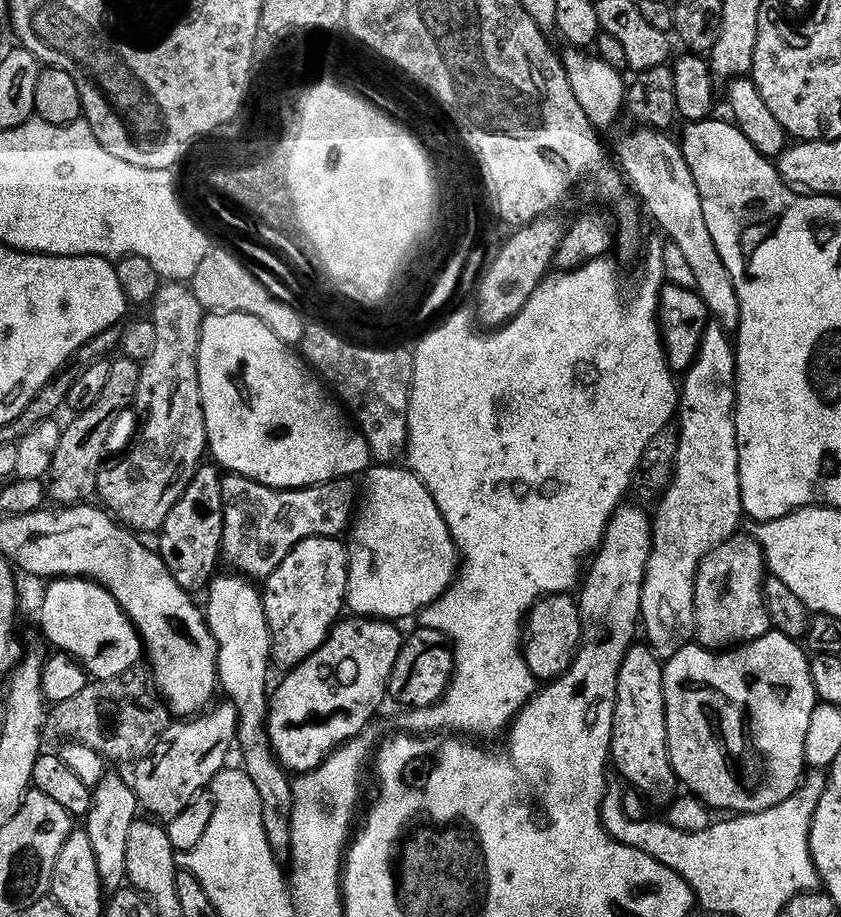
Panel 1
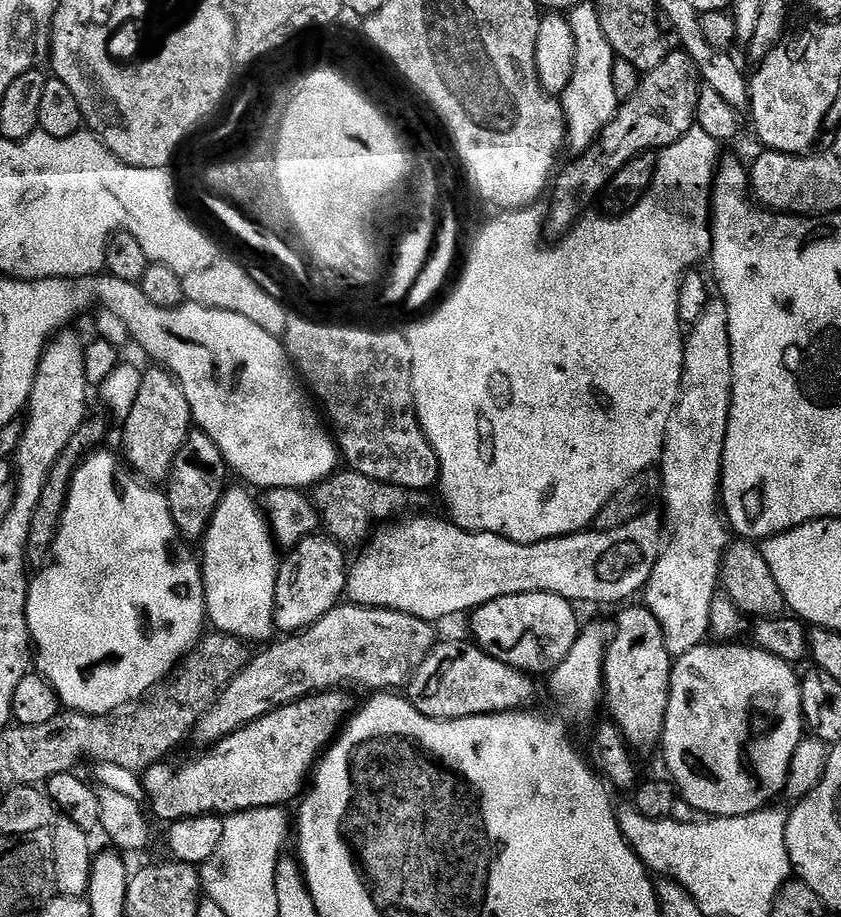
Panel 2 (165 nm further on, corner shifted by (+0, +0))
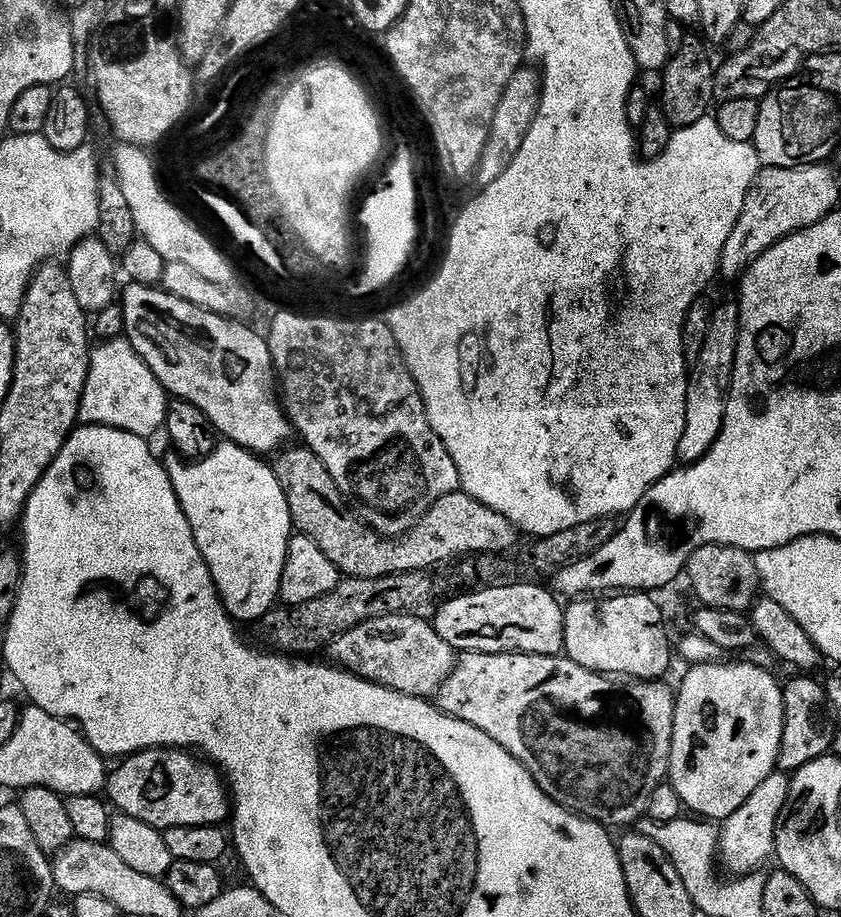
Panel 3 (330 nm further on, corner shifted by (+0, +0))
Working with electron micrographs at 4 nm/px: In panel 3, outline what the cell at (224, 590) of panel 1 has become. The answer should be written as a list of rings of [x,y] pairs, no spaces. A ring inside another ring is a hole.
[[[220,442],[212,451],[189,462],[179,454],[164,456],[162,463],[190,522],[194,542],[210,570],[220,601],[233,621],[262,620],[280,600],[282,570],[286,566],[288,542],[294,535],[294,525],[286,494],[276,477],[276,469],[267,459],[231,442]]]

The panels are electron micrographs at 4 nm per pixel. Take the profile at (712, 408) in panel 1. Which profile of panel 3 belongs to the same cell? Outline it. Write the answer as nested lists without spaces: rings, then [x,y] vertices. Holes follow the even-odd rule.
[[[717,303],[714,307],[714,318],[710,322],[710,334],[706,334],[706,346],[702,346],[702,354],[698,354],[698,362],[690,368],[686,398],[686,430],[682,430],[682,442],[678,442],[676,455],[681,465],[687,466],[701,460],[714,446],[718,434],[722,434],[728,395],[732,389],[739,337],[739,303]]]

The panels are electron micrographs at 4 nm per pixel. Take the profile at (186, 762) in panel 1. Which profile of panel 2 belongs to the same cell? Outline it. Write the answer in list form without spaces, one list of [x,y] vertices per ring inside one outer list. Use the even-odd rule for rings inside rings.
[[[341,602],[331,608],[317,624],[289,635],[281,644],[269,643],[265,647],[269,648],[261,656],[260,653],[253,655],[248,665],[220,693],[212,709],[196,723],[194,740],[204,744],[200,746],[214,745],[258,718],[269,716],[275,708],[292,704],[317,692],[331,692],[348,686],[344,684],[376,688],[372,690],[403,689],[437,643],[438,637],[432,633],[432,628],[429,621],[417,616],[407,616],[389,608],[364,608],[360,604]]]

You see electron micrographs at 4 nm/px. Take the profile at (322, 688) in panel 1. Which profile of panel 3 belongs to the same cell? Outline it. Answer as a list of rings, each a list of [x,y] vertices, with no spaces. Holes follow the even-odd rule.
[[[148,748],[117,764],[120,765],[111,769],[106,781],[107,799],[117,813],[161,830],[174,826],[220,826],[229,819],[230,792],[223,775],[207,759],[191,751]]]

